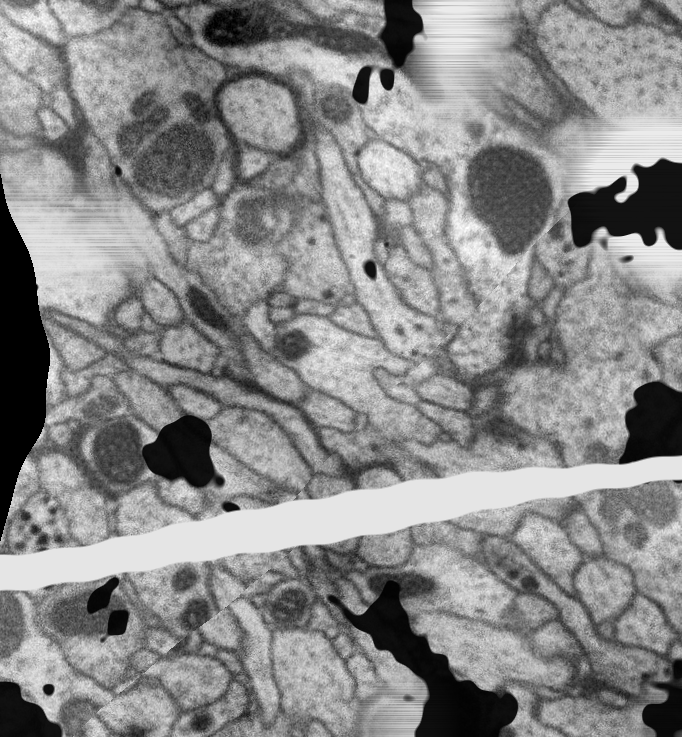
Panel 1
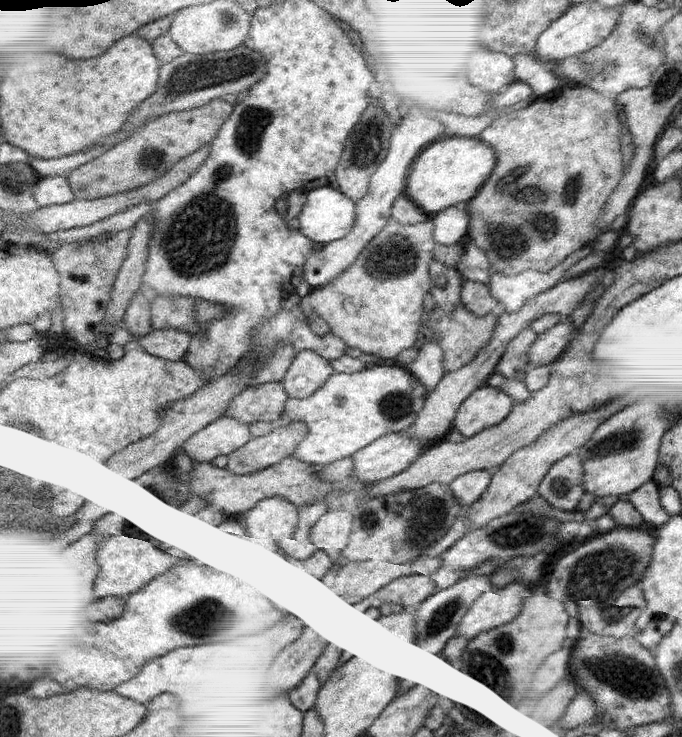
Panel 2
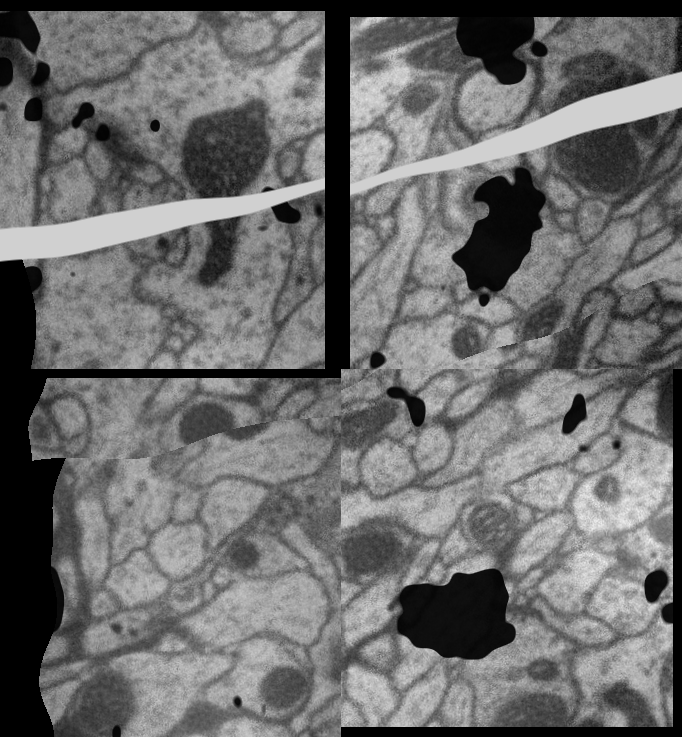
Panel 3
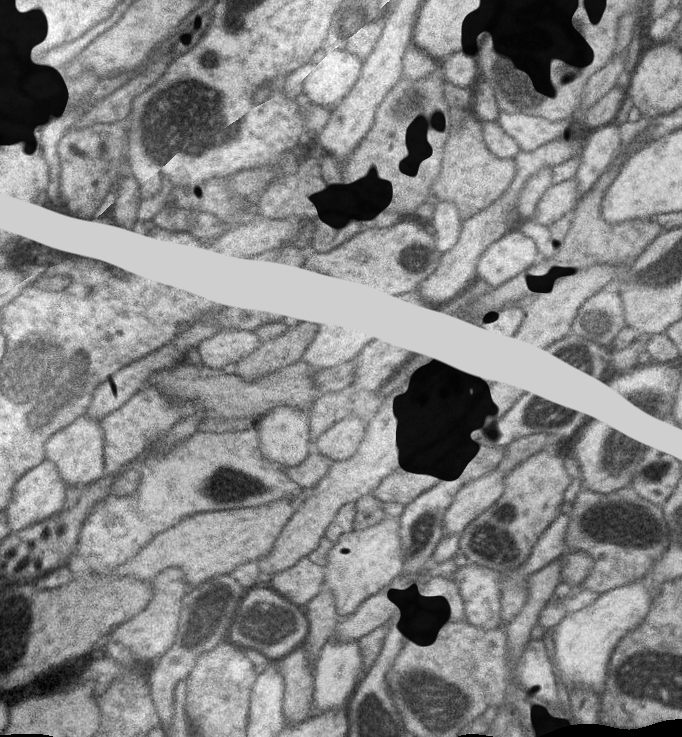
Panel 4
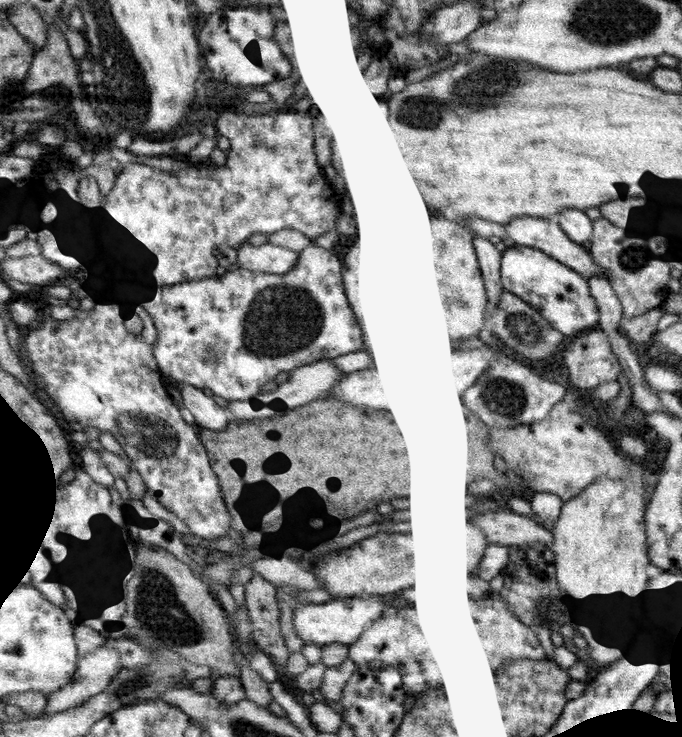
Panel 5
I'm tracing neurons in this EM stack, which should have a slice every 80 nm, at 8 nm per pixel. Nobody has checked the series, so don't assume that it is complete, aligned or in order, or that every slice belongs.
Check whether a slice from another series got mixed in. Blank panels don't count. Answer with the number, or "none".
5

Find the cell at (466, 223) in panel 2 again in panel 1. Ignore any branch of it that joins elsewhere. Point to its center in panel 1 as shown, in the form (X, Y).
(249, 162)

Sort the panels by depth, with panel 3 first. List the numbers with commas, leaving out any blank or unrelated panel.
3, 1, 4, 2

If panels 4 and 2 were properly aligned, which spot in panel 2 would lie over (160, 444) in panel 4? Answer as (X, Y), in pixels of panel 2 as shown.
(149, 576)

